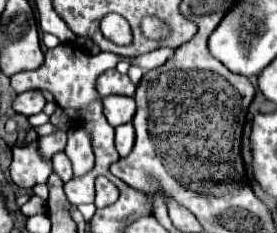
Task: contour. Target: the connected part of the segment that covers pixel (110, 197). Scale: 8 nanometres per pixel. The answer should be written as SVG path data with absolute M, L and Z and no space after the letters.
M97 177L95 189L97 189L97 195L95 195L95 205L97 207L113 205L117 201L117 197L119 197L117 187L109 179L105 179L105 177Z

